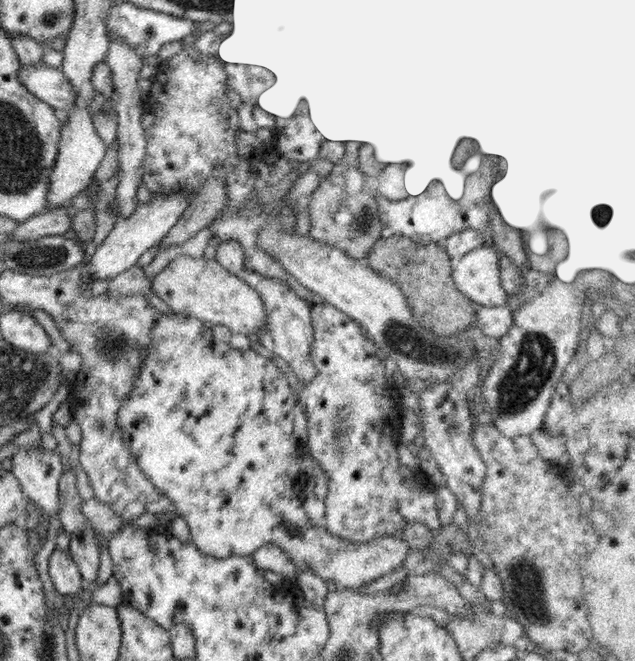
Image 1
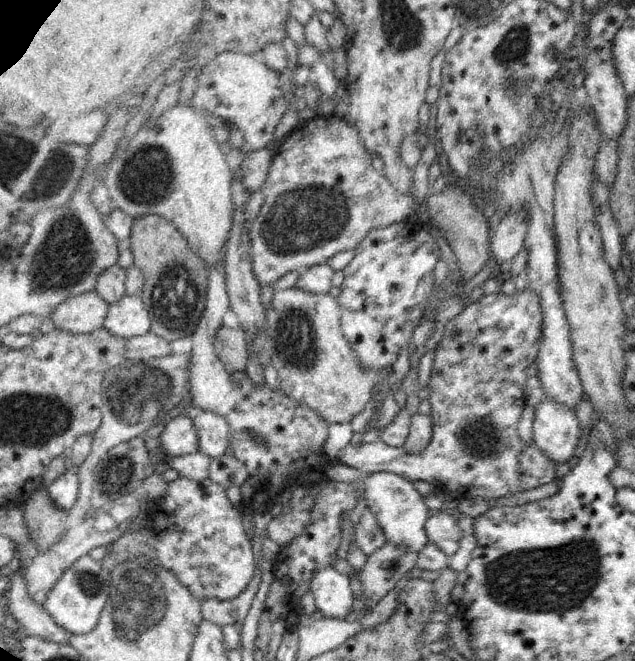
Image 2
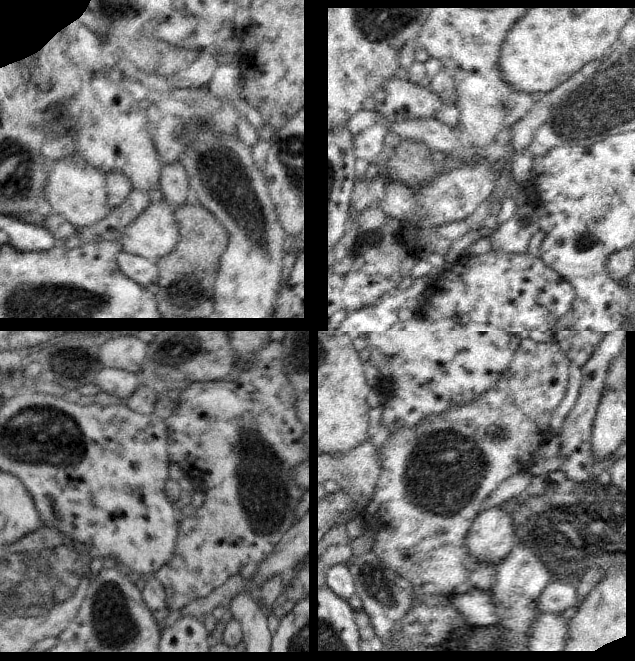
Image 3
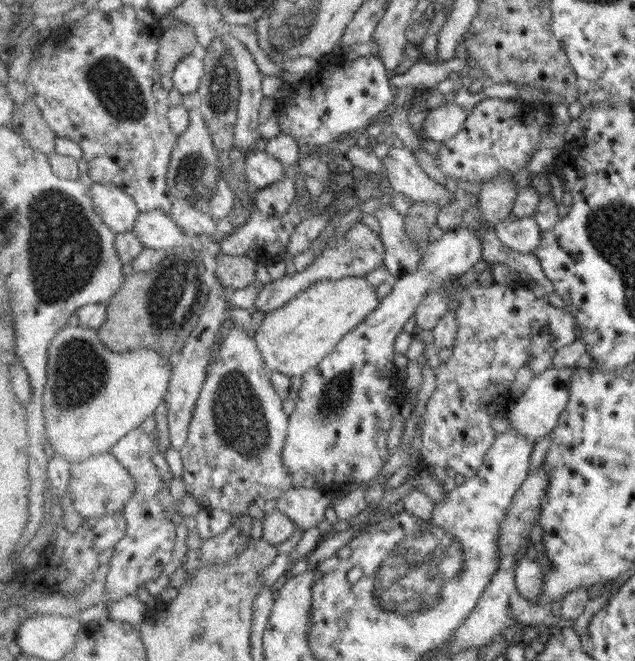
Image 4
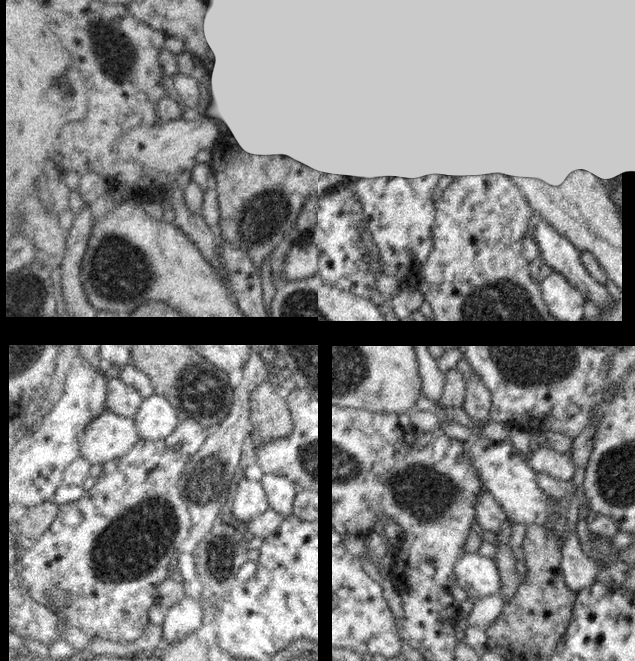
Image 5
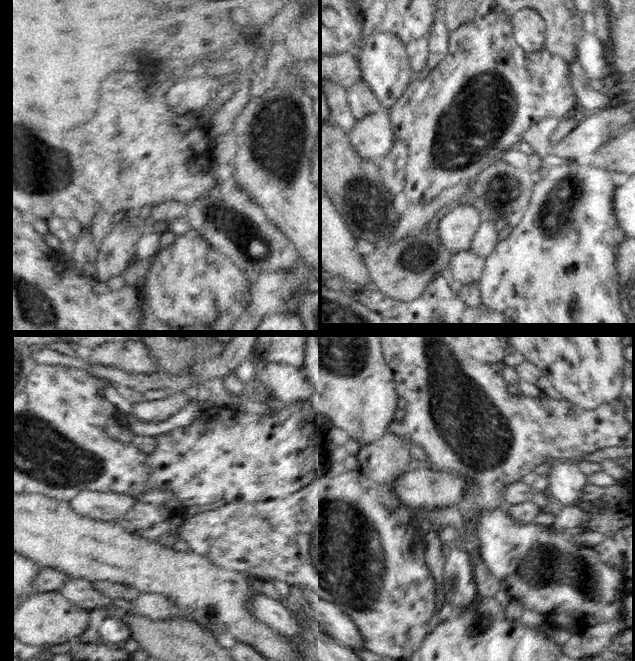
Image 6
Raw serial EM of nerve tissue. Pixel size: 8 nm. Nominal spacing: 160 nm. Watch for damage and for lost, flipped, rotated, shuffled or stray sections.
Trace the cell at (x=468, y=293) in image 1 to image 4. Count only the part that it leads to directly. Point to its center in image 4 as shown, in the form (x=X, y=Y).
(x=155, y=231)

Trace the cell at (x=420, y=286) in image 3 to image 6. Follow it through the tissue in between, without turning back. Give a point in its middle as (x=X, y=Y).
(x=288, y=341)

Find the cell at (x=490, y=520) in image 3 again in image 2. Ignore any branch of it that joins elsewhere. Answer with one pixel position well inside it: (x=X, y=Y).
(x=556, y=432)

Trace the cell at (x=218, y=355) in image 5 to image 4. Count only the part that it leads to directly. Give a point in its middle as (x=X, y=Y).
(x=92, y=397)

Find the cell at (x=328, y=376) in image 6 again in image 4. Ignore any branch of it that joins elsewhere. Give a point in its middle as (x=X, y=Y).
(x=292, y=340)

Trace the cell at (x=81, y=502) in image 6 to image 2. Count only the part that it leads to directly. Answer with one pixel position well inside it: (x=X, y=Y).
(x=509, y=238)

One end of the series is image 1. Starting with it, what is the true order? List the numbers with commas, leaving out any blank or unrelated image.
1, 3, 6, 5, 2, 4

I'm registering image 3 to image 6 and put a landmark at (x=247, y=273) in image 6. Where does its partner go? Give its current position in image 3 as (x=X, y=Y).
(x=342, y=252)

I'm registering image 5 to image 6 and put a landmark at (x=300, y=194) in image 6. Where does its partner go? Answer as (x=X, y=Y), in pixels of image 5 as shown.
(x=193, y=299)

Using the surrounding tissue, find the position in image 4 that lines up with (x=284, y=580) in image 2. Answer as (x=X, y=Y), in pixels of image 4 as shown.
(x=416, y=102)

